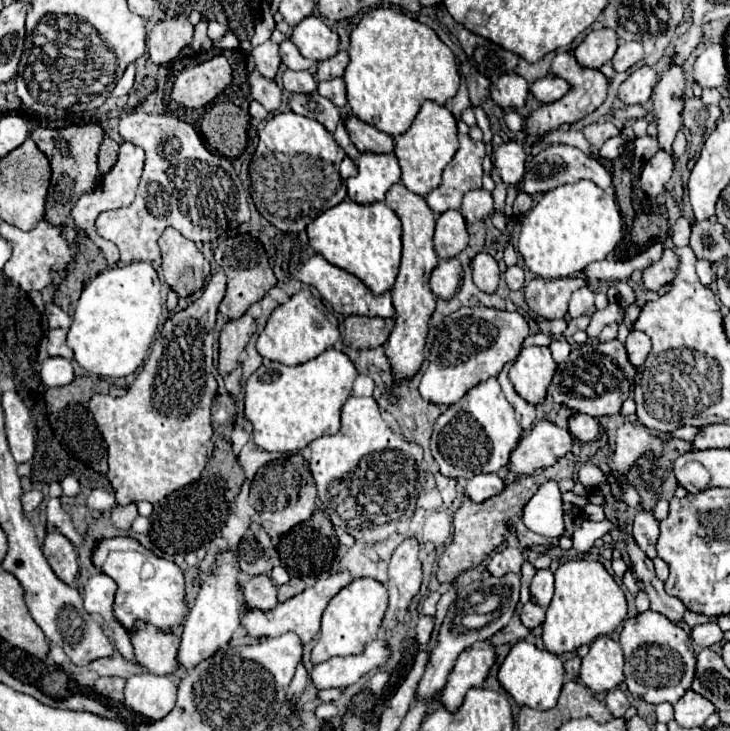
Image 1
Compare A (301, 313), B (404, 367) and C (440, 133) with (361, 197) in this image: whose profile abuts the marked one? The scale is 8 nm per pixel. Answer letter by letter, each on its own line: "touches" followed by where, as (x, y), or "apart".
A: apart
B: touches (388, 190)
C: touches (399, 166)

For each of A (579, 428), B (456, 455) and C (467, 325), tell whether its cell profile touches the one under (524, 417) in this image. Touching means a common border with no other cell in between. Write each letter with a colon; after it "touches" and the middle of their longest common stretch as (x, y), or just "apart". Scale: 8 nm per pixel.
A: apart
B: touches (510, 404)
C: touches (504, 366)

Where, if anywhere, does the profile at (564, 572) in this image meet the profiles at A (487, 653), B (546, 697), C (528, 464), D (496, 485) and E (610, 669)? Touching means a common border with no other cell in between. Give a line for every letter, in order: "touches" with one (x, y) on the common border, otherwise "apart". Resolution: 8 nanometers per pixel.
A: apart
B: touches (553, 652)
C: apart
D: apart
E: touches (597, 638)

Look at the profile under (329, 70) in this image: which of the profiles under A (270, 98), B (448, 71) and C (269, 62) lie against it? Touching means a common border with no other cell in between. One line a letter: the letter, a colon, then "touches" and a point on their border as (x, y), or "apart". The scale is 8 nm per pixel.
A: apart
B: touches (347, 64)
C: apart

